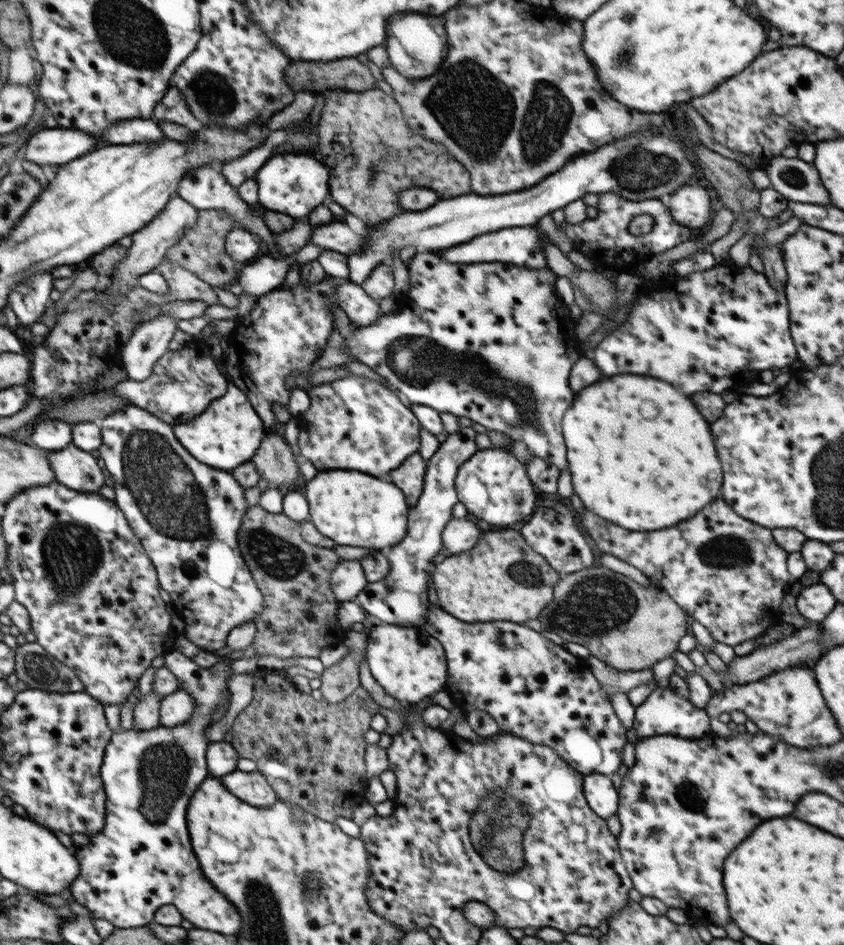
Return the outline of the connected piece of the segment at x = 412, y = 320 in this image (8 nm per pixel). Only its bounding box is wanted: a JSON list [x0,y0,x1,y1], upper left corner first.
[340,251,582,470]

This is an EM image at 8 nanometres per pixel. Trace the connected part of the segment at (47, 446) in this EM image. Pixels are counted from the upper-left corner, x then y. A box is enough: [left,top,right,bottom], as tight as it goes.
[31,419,73,451]

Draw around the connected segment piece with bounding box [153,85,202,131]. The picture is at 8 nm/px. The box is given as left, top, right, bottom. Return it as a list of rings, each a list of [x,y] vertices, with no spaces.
[[[173,85],[169,87],[164,100],[157,105],[153,119],[185,126],[191,131],[196,131],[202,126],[202,123],[194,116],[193,112],[188,110],[188,106],[186,106],[184,96],[180,94],[180,90]]]

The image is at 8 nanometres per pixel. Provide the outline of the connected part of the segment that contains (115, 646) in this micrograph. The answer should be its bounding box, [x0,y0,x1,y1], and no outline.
[1,481,170,706]

